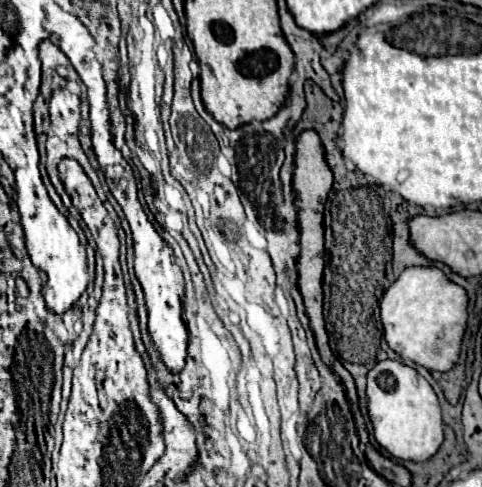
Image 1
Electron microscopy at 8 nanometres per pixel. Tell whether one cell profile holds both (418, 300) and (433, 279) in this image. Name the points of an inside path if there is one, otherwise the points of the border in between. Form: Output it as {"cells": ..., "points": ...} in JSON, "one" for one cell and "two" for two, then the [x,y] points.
{"cells":"one","points":[[427,291]]}

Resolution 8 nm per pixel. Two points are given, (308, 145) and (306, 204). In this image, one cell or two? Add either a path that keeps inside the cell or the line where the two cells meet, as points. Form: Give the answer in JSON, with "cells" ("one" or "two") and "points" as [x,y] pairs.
{"cells":"one","points":[[311,175]]}

